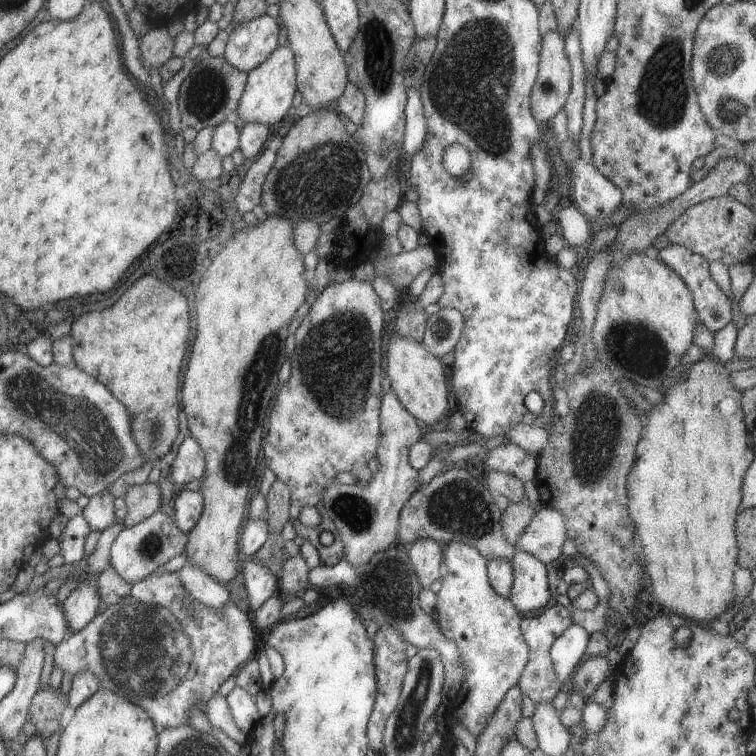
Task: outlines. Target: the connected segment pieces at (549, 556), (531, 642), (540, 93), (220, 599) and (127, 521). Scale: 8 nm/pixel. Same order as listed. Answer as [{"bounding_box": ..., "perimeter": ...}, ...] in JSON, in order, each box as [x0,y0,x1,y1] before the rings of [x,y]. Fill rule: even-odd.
[{"bounding_box":[516,507,566,565],"perimeter":[[[543,507],[534,513],[516,546],[549,565],[562,554],[566,531],[564,515],[550,507]]]},{"bounding_box":[517,604,574,703],"perimeter":[[[559,604],[535,614],[526,614],[521,619],[521,631],[524,633],[525,641],[529,646],[529,659],[517,685],[525,696],[530,697],[535,703],[540,701],[552,702],[557,692],[562,688],[550,656],[550,649],[554,641],[572,625],[574,622],[570,615],[570,609]]]},{"bounding_box":[531,30,571,127],"perimeter":[[[559,30],[545,32],[540,53],[539,73],[531,94],[531,109],[534,118],[543,127],[548,126],[553,116],[564,108],[570,91],[571,64],[565,51],[565,40]]]},{"bounding_box":[179,563,233,610],"perimeter":[[[187,563],[179,570],[179,576],[186,591],[200,604],[206,604],[214,610],[222,610],[228,602],[233,602],[226,586],[208,576],[198,566]]]},{"bounding_box":[123,482,164,528],"perimeter":[[[145,482],[140,486],[130,486],[124,498],[128,512],[123,522],[124,527],[127,528],[136,526],[156,512],[164,510],[159,482]]]}]

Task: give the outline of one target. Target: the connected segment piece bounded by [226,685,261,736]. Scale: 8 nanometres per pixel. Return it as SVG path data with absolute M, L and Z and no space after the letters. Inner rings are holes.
M236 685L234 690L226 696L226 700L233 714L234 721L248 736L249 732L261 720L254 698L244 688L239 688Z

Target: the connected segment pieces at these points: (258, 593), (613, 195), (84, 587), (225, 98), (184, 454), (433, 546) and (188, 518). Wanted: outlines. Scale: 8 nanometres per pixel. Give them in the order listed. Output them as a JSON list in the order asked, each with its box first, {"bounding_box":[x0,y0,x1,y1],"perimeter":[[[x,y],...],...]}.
[{"bounding_box":[244,558,279,615],"perimeter":[[[248,558],[244,566],[244,584],[248,593],[248,607],[253,615],[258,608],[279,592],[277,578],[258,560]]]},{"bounding_box":[569,157,623,221],"perimeter":[[[580,157],[569,164],[575,206],[588,221],[608,219],[623,202],[621,188]]]},{"bounding_box":[62,577,101,634],"perimeter":[[[89,577],[86,582],[82,581],[62,604],[64,618],[68,622],[72,634],[80,632],[90,620],[99,614],[98,607],[101,600],[95,580],[96,577]]]},{"bounding_box":[178,56,248,131],"perimeter":[[[223,56],[206,58],[199,62],[180,86],[178,104],[182,115],[182,128],[190,127],[196,131],[216,127],[231,119],[244,94],[248,72],[240,72],[227,62]]]},{"bounding_box":[171,436,205,484],"perimeter":[[[192,436],[184,438],[178,448],[176,460],[171,466],[172,478],[178,484],[188,484],[200,479],[205,472],[205,454],[200,444]]]},{"bounding_box":[406,537,445,588],"perimeter":[[[432,537],[416,539],[406,548],[421,586],[430,588],[443,573],[444,549],[445,546]]]},{"bounding_box":[171,490,204,533],"perimeter":[[[182,490],[171,504],[171,513],[181,532],[190,533],[202,517],[204,498],[200,491]]]}]

